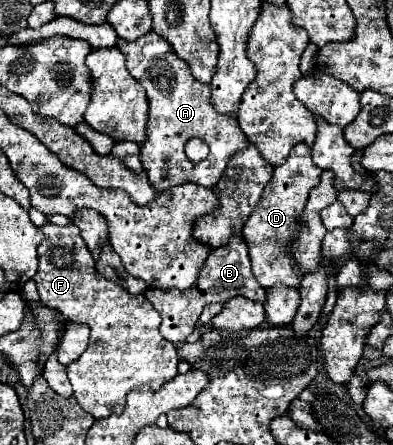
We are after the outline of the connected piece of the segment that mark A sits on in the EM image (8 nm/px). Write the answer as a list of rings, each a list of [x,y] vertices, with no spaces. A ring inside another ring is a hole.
[[[149,31],[147,35],[135,41],[125,41],[117,37],[117,47],[127,57],[127,71],[147,91],[151,109],[147,141],[141,145],[141,161],[151,183],[155,183],[159,191],[167,191],[169,187],[183,183],[213,187],[225,173],[229,159],[249,145],[249,139],[243,135],[237,119],[233,115],[217,113],[211,103],[211,87],[207,83],[197,81],[191,75],[187,63],[171,49],[167,41],[155,35],[155,31]],[[193,137],[199,137],[209,145],[211,153],[205,161],[193,163],[187,159],[185,143]]]

